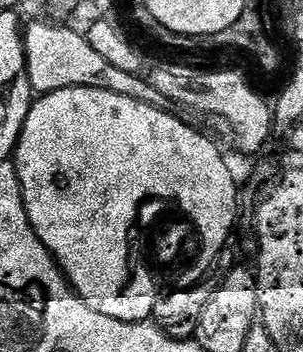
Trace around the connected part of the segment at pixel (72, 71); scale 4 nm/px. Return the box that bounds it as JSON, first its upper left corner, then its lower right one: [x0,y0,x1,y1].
[24,25,167,107]

